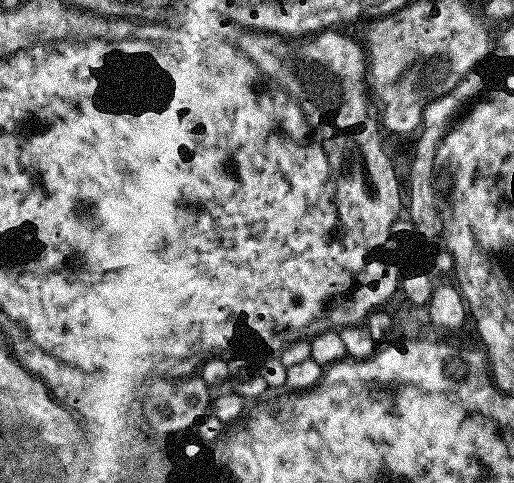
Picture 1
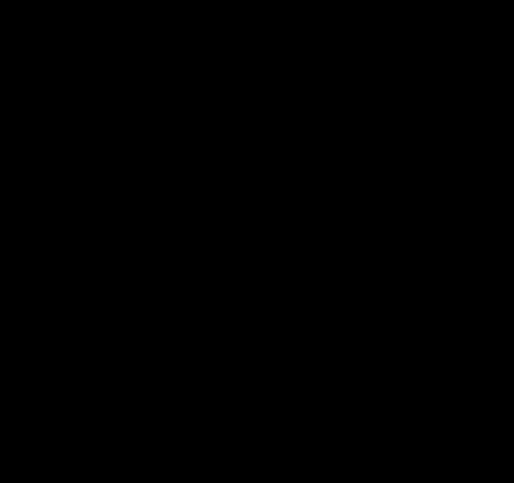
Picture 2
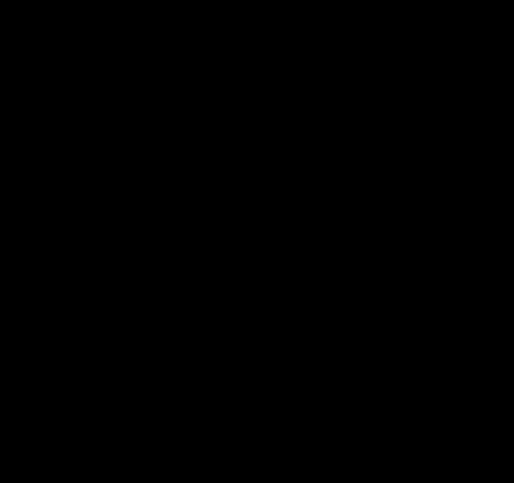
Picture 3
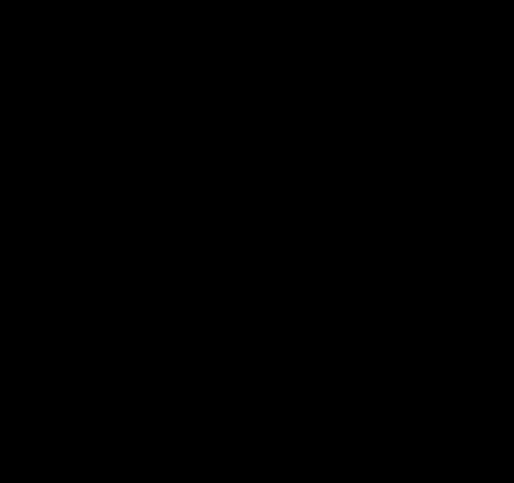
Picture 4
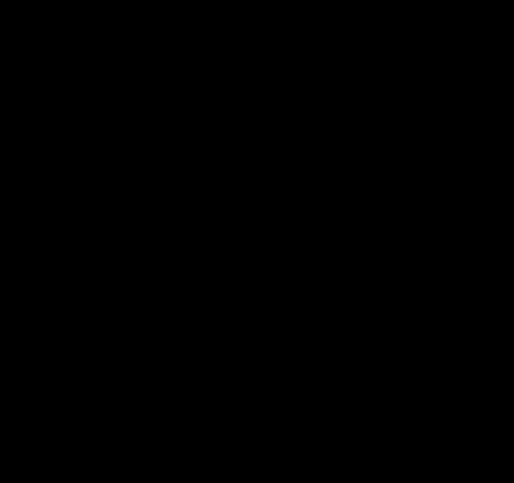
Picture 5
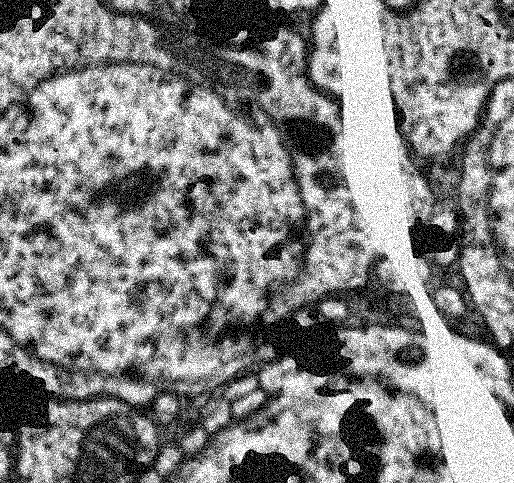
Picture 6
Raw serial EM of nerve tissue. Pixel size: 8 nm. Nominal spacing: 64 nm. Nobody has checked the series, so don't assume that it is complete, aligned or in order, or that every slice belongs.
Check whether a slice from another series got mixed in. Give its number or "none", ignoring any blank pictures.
none

